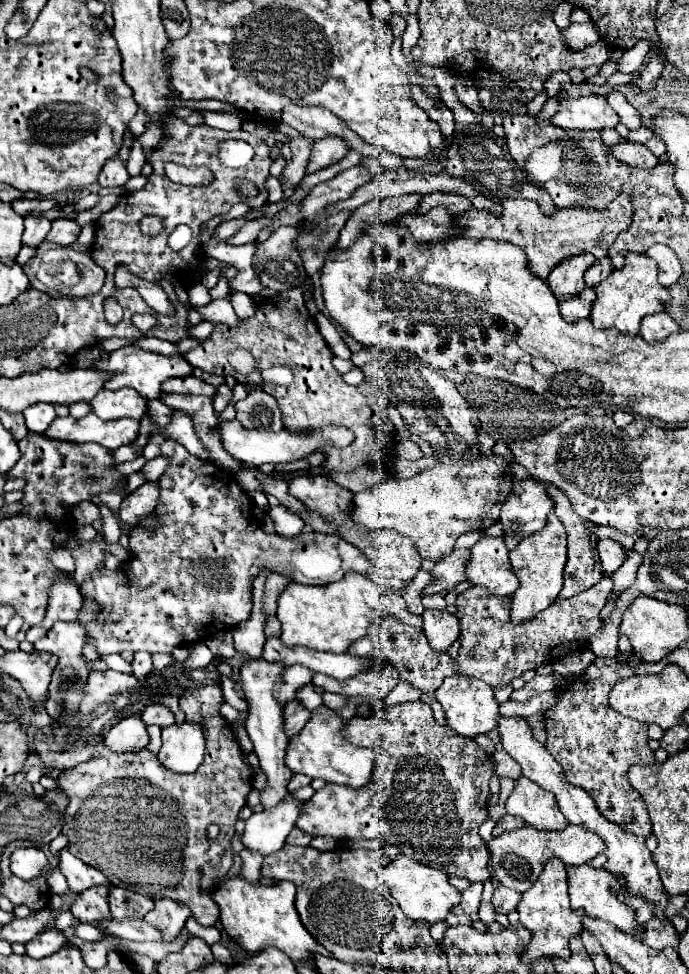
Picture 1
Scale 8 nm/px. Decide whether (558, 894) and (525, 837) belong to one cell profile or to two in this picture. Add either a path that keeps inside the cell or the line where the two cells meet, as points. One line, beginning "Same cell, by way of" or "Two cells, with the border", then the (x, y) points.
Two cells, with the border (521, 895), (534, 885), (541, 871), (544, 871), (544, 866), (552, 858), (559, 858), (567, 867)

